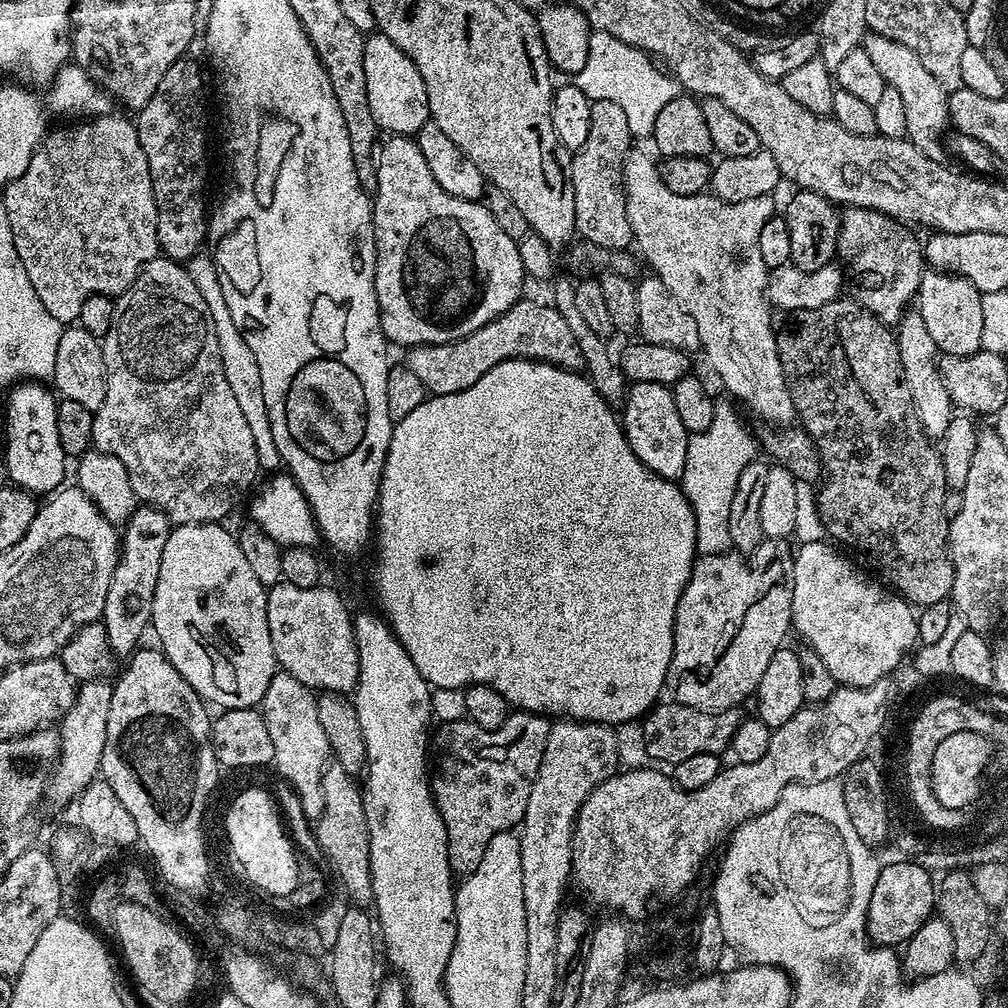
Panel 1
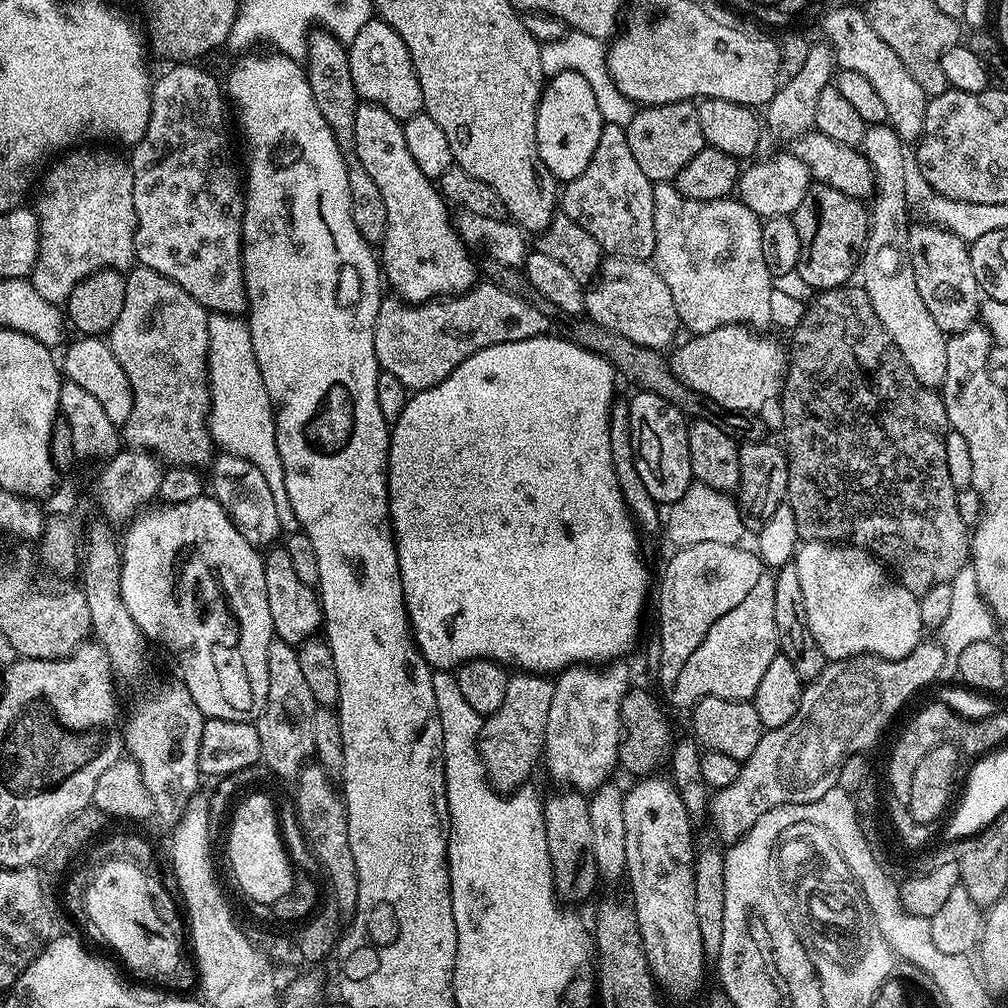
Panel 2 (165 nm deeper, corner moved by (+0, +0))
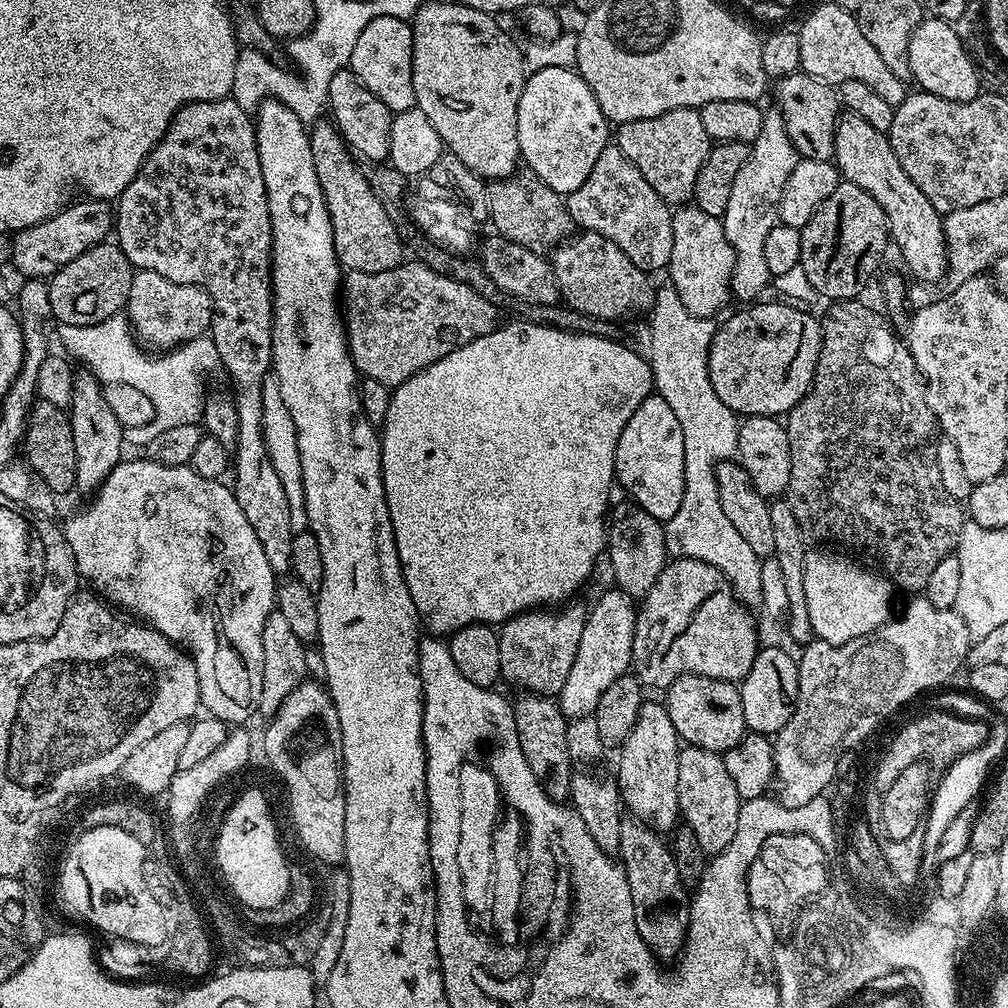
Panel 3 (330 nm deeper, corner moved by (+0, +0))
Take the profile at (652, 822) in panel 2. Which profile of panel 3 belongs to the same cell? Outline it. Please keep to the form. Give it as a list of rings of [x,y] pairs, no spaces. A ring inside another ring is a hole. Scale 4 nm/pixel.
[[[641,703],[640,713],[636,719],[636,724],[630,730],[630,738],[620,745],[618,755],[620,761],[616,764],[614,779],[616,785],[620,787],[620,799],[623,807],[628,808],[633,817],[644,821],[650,828],[655,828],[657,832],[664,834],[677,827],[681,819],[681,812],[678,802],[678,764],[682,749],[682,741],[678,733],[675,732],[674,724],[670,720],[670,714],[667,712],[663,703],[648,704]]]

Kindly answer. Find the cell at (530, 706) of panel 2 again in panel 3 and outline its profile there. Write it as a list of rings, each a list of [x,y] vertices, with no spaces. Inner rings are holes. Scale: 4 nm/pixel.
[[[572,602],[555,610],[521,612],[512,620],[499,625],[502,654],[500,675],[505,681],[517,684],[520,690],[531,690],[533,693],[553,698],[559,697],[562,686],[566,686],[566,677],[570,675],[570,666],[574,666],[578,642],[582,642],[582,630],[588,620],[589,609],[576,603]]]

